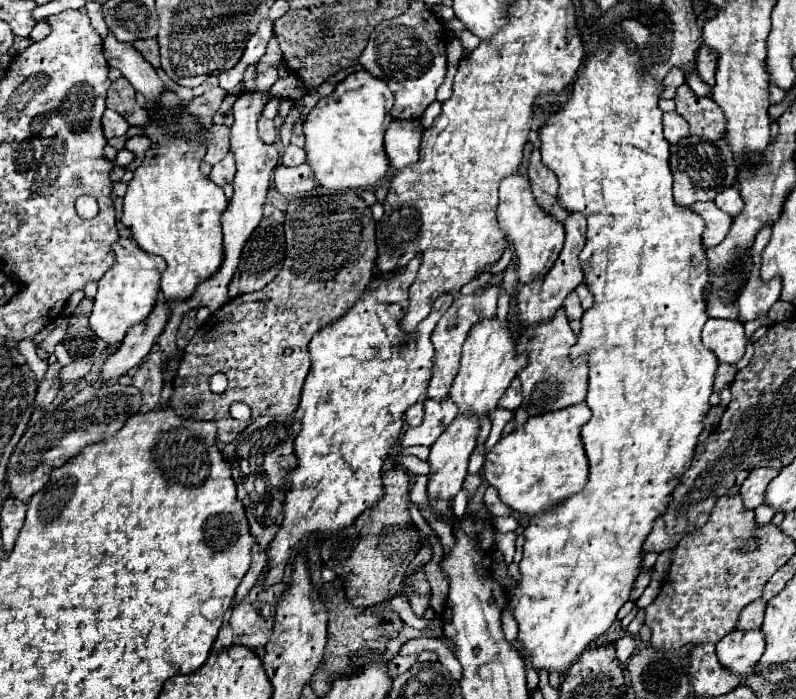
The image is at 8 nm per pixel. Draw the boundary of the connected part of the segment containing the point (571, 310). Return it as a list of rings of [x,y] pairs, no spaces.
[[[572,291],[568,297],[566,297],[566,301],[564,301],[564,309],[566,309],[566,315],[568,315],[568,319],[570,321],[580,321],[582,319],[582,313],[584,313],[584,309],[580,307],[580,301],[578,301],[578,297],[576,297],[576,293]]]

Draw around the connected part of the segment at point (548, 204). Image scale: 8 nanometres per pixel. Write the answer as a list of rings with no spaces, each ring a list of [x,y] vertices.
[[[534,149],[532,155],[530,155],[528,177],[532,181],[532,191],[534,191],[540,207],[544,207],[544,211],[548,211],[558,221],[564,223],[568,211],[558,203],[558,183],[556,183],[556,175],[540,161],[540,151],[538,149]]]

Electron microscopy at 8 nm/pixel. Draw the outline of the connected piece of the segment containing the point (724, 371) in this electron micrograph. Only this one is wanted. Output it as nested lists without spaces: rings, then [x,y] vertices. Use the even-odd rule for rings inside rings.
[[[720,365],[718,373],[716,373],[716,383],[714,383],[716,391],[720,393],[724,387],[728,387],[734,381],[736,373],[738,373],[738,369],[734,365]]]

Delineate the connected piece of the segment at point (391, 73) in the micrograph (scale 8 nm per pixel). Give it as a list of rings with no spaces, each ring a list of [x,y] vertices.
[[[410,1],[406,13],[374,27],[370,41],[360,55],[360,65],[382,79],[394,93],[394,119],[420,119],[424,109],[436,101],[436,89],[446,75],[446,31],[422,1]]]

